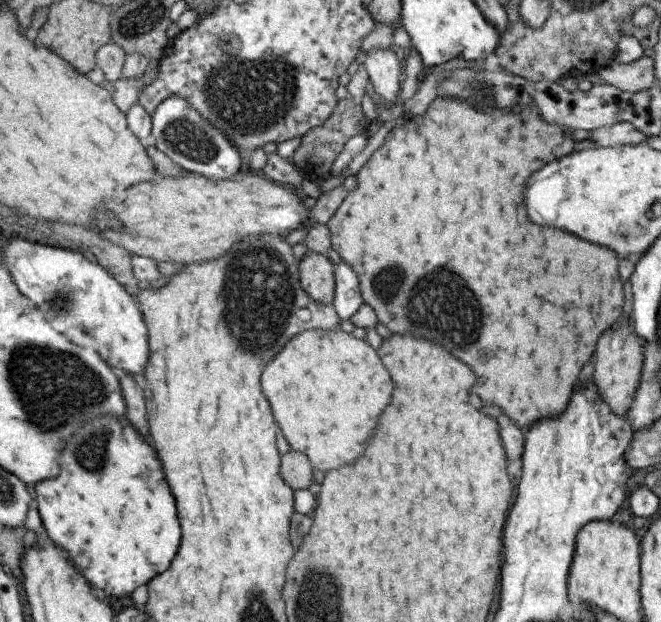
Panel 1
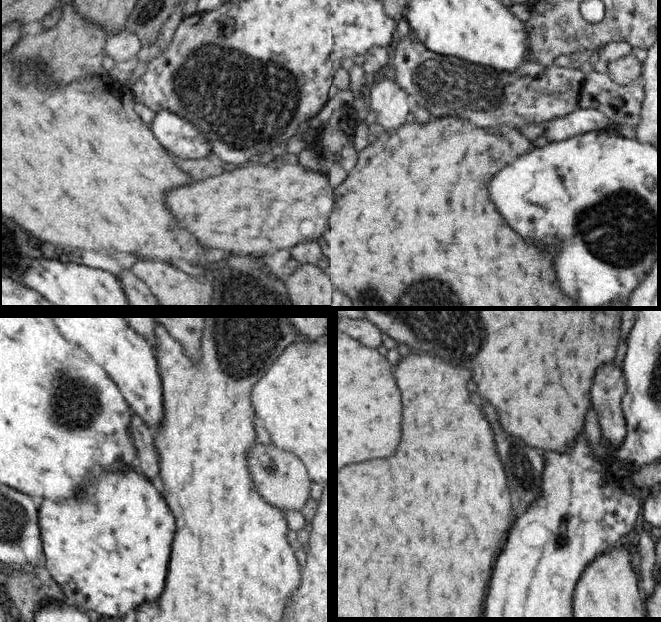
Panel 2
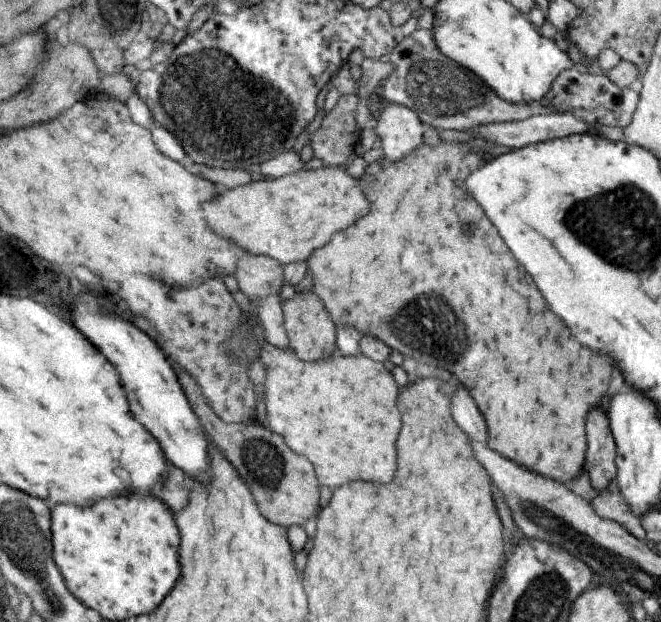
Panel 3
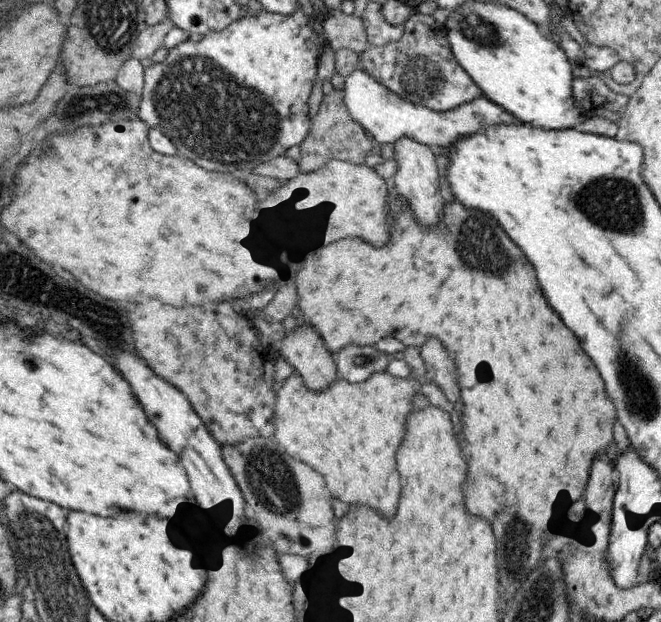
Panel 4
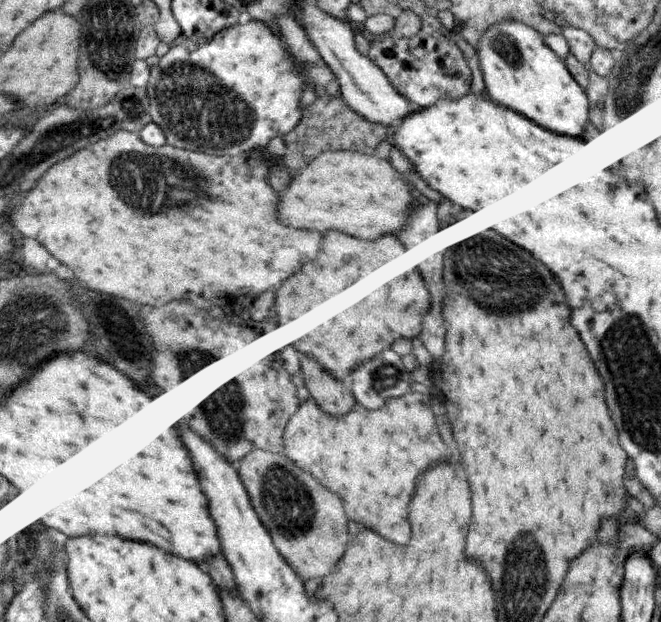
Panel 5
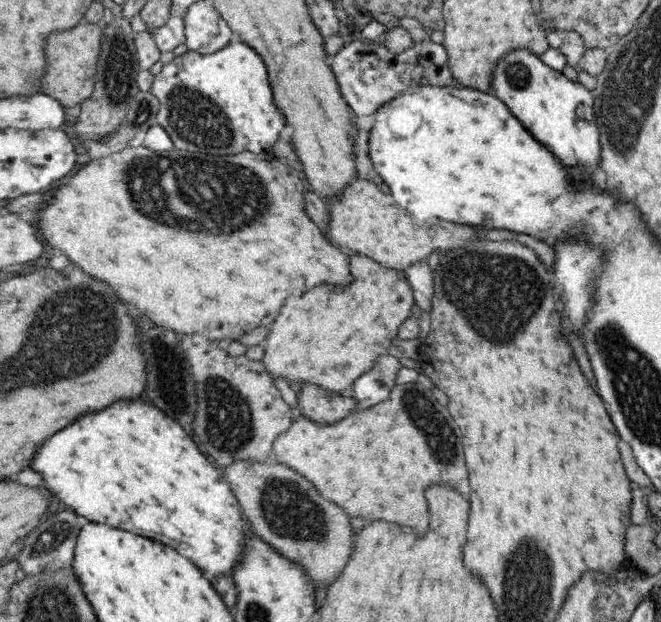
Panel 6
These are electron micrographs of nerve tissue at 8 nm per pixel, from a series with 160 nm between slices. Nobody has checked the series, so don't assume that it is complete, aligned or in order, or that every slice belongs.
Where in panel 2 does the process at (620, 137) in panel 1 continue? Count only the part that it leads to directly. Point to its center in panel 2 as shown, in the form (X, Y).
(579, 123)

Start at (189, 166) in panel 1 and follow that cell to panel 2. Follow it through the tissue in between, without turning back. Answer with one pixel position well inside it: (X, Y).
(175, 134)

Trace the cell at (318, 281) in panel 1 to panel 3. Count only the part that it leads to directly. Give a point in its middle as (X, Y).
(312, 335)

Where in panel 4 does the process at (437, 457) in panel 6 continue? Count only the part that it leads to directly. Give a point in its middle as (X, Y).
(348, 433)

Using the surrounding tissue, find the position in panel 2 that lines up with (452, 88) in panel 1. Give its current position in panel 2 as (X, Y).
(448, 83)

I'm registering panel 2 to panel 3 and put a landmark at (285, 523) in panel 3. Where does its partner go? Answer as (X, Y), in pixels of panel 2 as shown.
(281, 530)

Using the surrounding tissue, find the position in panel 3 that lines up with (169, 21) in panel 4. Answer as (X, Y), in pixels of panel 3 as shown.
(172, 23)

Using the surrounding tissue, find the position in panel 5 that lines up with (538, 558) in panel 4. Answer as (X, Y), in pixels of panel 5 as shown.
(547, 572)

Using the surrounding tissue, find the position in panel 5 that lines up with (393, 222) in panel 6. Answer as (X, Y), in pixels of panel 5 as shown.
(394, 204)

